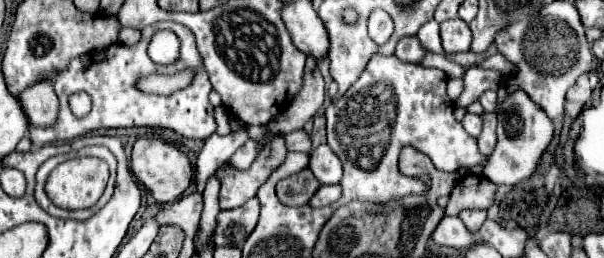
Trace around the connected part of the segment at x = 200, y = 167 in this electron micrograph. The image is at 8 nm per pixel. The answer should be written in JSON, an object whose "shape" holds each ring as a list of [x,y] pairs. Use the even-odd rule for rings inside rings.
{"shape":[[[233,132],[227,136],[213,134],[207,138],[207,142],[205,142],[205,146],[203,146],[203,150],[195,162],[195,190],[199,194],[205,190],[205,184],[211,178],[211,174],[223,162],[227,162],[235,154],[235,150],[247,142],[247,138],[249,136],[243,136],[239,132]]]}

